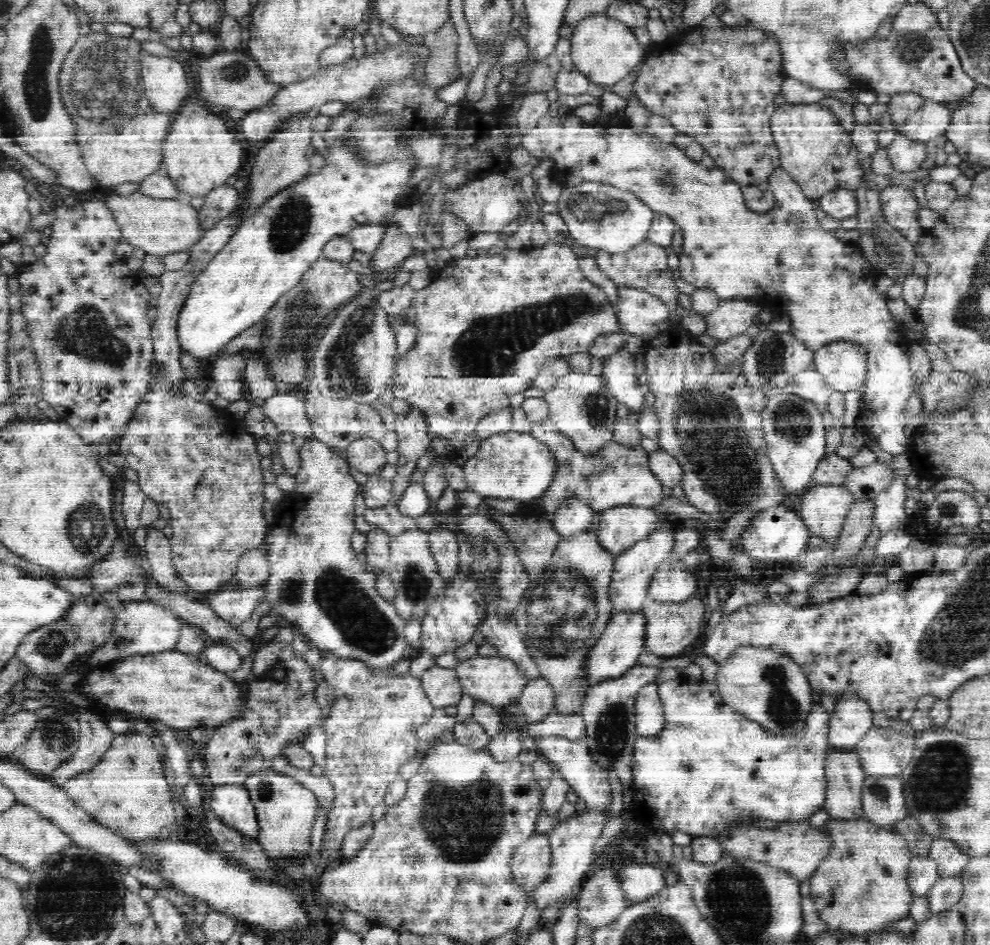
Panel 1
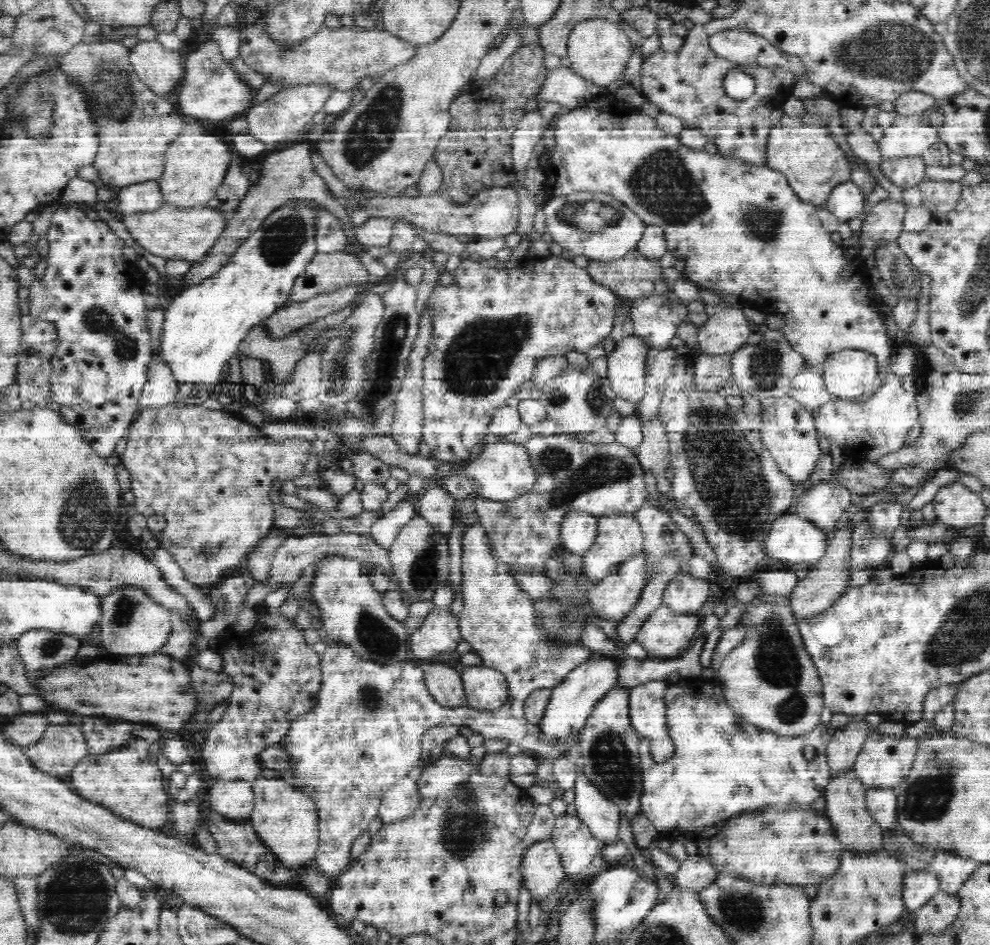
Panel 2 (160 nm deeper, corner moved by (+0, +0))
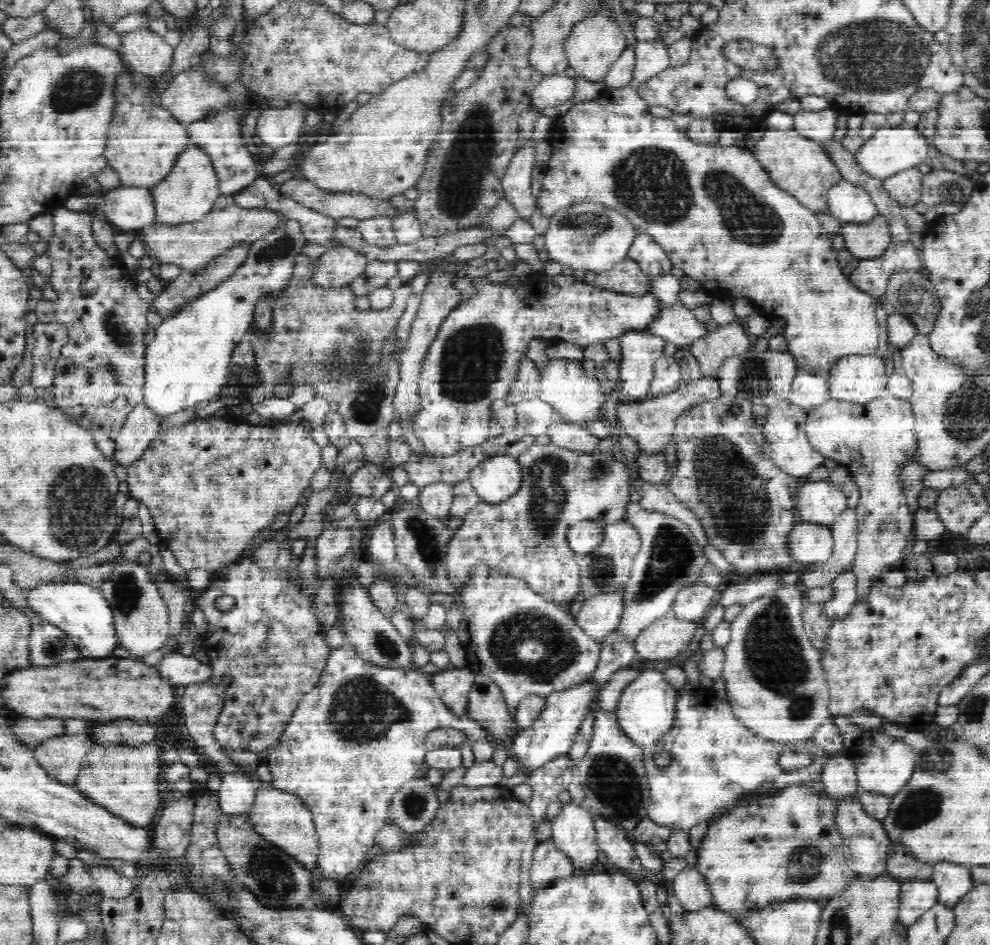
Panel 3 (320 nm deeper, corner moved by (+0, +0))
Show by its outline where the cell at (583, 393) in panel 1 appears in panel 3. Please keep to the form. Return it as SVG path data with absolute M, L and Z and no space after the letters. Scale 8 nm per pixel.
M554 359L550 368L542 374L539 385L538 398L552 406L556 419L579 425L604 420L604 404L608 398L604 392L600 391L597 380L586 376L581 362Z

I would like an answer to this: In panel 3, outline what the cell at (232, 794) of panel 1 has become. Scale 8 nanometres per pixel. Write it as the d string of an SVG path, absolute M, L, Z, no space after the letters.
M226 773L216 793L220 809L226 815L244 815L252 811L258 784L246 775Z

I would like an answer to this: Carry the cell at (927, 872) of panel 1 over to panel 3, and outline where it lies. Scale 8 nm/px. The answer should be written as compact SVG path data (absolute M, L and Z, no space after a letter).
M912 878L901 884L899 921L904 927L919 920L928 908L939 902L939 888L934 881Z

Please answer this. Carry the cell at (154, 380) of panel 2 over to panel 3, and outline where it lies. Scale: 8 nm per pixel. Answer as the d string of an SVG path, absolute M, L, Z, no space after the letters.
M145 400L138 402L128 415L126 424L120 429L114 461L125 466L128 462L136 460L136 457L140 457L150 440L159 434L158 430L160 430L160 422L162 422L162 419L163 414L157 412L155 408L148 406Z

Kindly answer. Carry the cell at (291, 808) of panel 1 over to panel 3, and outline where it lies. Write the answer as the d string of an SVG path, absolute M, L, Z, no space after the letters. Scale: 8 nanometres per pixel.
M261 783L257 788L252 811L246 816L251 821L254 831L262 838L284 850L302 867L315 871L319 854L315 816L298 795Z

